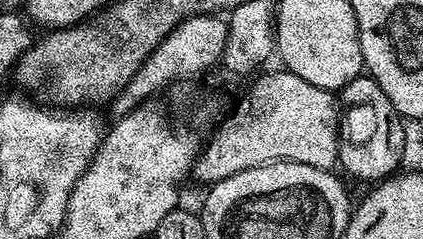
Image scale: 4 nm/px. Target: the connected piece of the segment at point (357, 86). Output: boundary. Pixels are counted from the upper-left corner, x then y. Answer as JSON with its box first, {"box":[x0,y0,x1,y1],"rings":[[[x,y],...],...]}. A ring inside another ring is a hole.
{"box":[337,77,407,179],"rings":[[[358,77],[342,87],[339,103],[344,108],[339,119],[337,157],[340,170],[357,179],[388,179],[398,170],[401,158],[407,155],[404,139],[403,116],[391,105],[387,93],[379,89],[374,79]]]}

